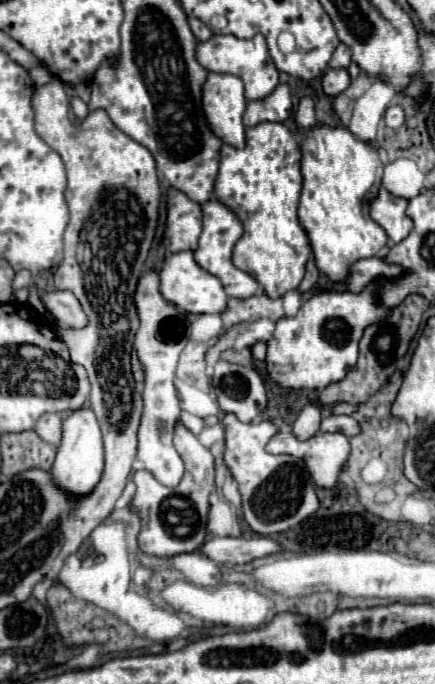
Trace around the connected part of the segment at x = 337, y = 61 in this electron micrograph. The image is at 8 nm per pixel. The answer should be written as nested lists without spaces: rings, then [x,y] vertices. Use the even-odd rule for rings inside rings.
[[[338,44],[336,52],[332,54],[330,68],[348,68],[348,64],[350,64],[350,50],[344,44]]]

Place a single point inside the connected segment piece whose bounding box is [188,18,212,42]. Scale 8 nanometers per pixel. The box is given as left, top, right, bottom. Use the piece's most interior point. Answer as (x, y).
(201, 31)

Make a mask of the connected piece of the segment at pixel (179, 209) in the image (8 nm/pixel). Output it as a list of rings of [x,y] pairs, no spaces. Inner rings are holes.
[[[168,190],[168,210],[166,228],[160,246],[174,254],[182,250],[196,250],[198,238],[202,234],[202,208],[198,202],[190,200],[184,192]]]

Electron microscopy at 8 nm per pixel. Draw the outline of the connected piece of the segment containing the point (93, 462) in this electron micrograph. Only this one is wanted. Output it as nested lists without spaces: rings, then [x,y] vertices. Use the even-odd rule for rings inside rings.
[[[80,408],[70,412],[62,422],[62,442],[58,446],[54,464],[50,468],[50,476],[54,484],[64,490],[70,498],[88,496],[102,478],[104,470],[104,446],[100,424],[90,408]]]

